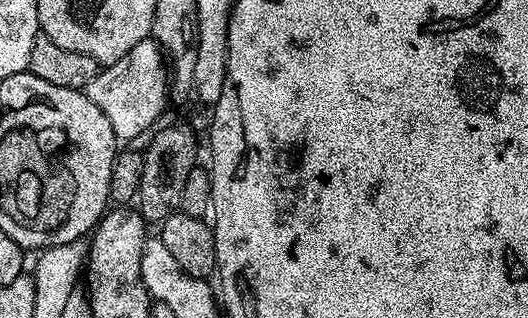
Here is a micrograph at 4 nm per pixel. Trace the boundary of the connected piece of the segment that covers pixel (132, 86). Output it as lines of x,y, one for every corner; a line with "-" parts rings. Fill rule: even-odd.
148,37
133,45
121,61
106,64
85,88
85,93
93,105
105,113
109,125
113,125
116,140
133,141
138,135
147,135
168,110
169,104
169,67
159,44

